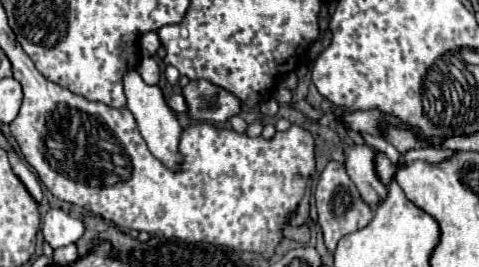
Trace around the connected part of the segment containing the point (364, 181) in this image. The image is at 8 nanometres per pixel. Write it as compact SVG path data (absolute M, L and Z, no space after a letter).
M351 146L345 154L345 168L355 182L361 198L371 208L377 208L387 198L387 188L379 182L373 164L373 152L369 146Z

